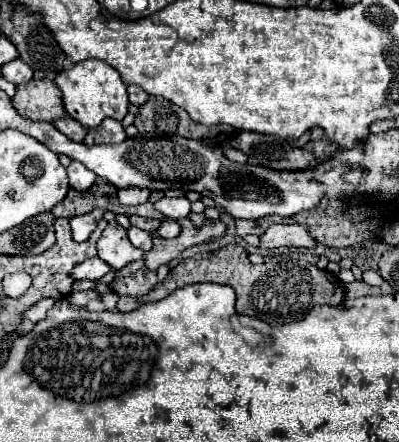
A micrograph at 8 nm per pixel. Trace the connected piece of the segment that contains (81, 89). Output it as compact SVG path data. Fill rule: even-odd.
M91 59L77 63L71 69L59 71L53 81L63 93L63 105L67 115L79 121L87 129L97 127L105 117L113 117L121 121L127 113L127 105L129 105L129 97L125 91L127 87L121 81L121 75L115 69L111 69L111 65L107 65L105 61Z

